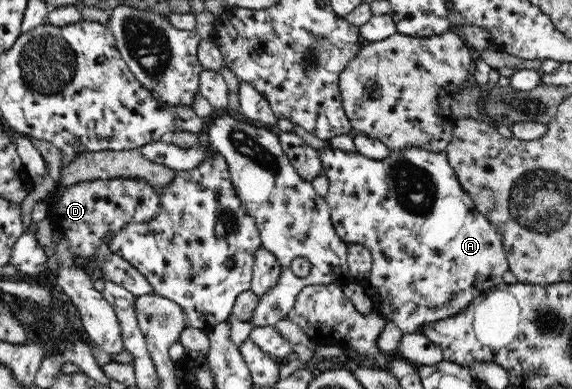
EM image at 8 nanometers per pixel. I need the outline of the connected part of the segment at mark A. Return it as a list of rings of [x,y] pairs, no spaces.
[[[330,147],[320,150],[319,156],[324,167],[324,174],[329,182],[328,193],[325,201],[331,210],[331,219],[337,235],[346,244],[359,244],[367,248],[372,255],[372,271],[366,280],[368,291],[375,299],[373,312],[379,314],[386,321],[393,322],[403,334],[420,333],[428,324],[434,324],[446,317],[454,316],[470,304],[478,295],[486,292],[489,288],[501,285],[502,274],[508,272],[509,262],[502,244],[502,237],[494,230],[491,222],[476,210],[474,201],[468,193],[460,186],[454,169],[448,163],[446,152],[430,153],[421,148],[410,148],[410,150],[391,151],[388,159],[382,161],[371,160],[366,156],[346,153],[339,149]]]

